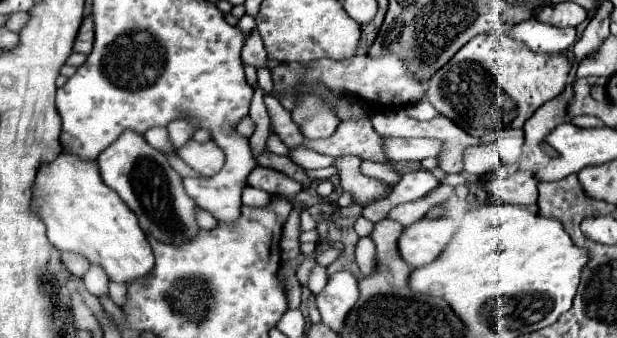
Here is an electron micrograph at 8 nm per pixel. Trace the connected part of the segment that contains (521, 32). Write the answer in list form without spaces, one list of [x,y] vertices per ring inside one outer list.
[[[528,19],[528,21],[522,21],[520,25],[514,27],[512,37],[520,39],[532,51],[556,53],[556,51],[570,49],[576,43],[578,33],[576,33],[576,27],[558,29],[558,27]]]

